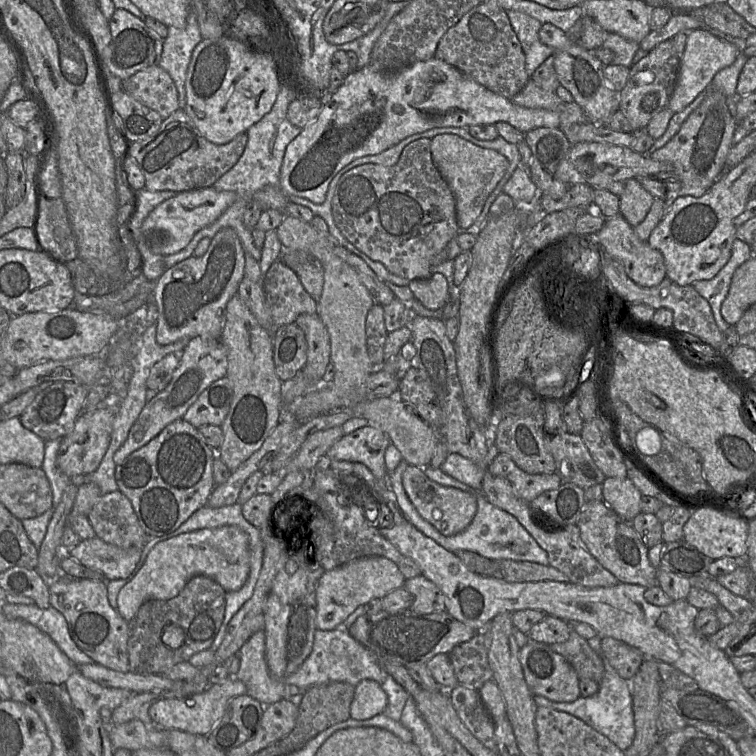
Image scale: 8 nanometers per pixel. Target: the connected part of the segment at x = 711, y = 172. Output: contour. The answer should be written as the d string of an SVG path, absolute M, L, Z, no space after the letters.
M711 84L704 92L700 105L687 117L678 133L663 147L651 153L652 159L671 164L681 183L678 191L669 192L665 198L664 215L678 197L703 196L722 176L726 171L727 156L735 144L737 127L738 121L730 111L727 97Z

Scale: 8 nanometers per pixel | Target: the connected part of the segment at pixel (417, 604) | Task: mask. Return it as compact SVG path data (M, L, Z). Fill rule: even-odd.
M422 575L405 581L404 587L412 596L410 610L418 615L446 611L446 598L440 588Z

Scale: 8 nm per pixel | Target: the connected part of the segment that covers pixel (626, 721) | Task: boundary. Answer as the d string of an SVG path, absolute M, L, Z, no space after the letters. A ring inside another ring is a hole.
M604 661L604 675L599 682L598 691L590 697L580 696L573 702L554 702L543 696L534 695L537 707L546 707L567 712L591 726L607 737L620 750L626 751L635 737L634 713L629 680L622 679L611 665Z

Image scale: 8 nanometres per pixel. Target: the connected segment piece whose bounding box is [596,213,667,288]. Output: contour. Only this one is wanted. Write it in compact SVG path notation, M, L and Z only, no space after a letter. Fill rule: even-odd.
M620 213L613 218L606 219L596 239L604 248L607 256L618 260L624 266L628 277L637 285L650 288L659 285L666 278L666 265L661 252L652 248L648 242L640 240L634 227Z

